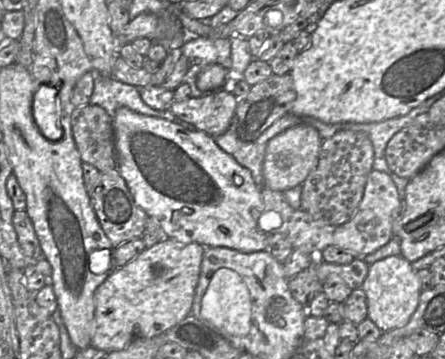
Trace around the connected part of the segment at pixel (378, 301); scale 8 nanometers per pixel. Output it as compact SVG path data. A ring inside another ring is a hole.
M389 256L369 265L361 289L367 296L368 318L387 332L406 325L418 307L421 286L417 271L403 256Z

